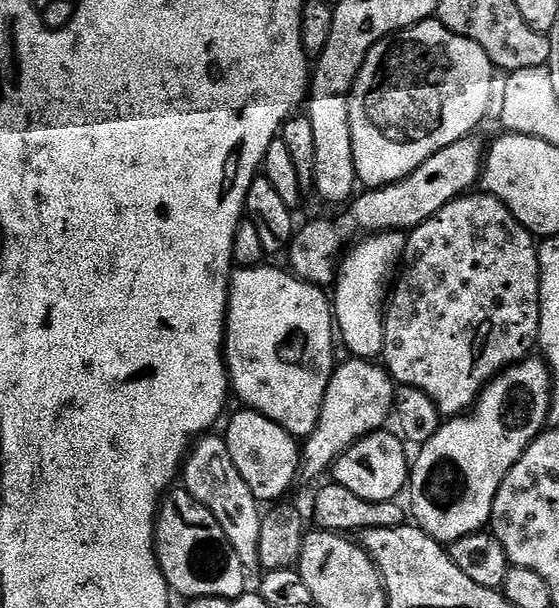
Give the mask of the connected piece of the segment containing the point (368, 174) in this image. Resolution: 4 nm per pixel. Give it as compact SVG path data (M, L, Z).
M437 20L418 22L408 30L398 30L388 38L382 38L369 56L365 56L365 64L357 76L355 87L351 89L349 128L356 179L367 188L400 182L421 168L429 156L441 152L441 148L449 148L449 144L467 134L476 133L486 119L489 84L495 73L496 69L489 56L485 56L485 48L481 48L481 44L473 44L473 40L449 32L449 28Z

